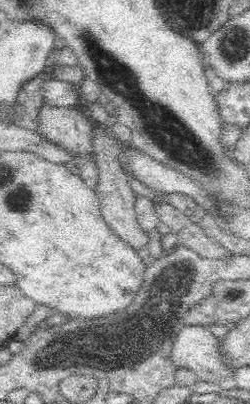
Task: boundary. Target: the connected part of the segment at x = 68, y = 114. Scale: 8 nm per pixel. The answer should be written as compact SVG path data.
M44 100L39 107L38 113L38 132L49 141L73 151L77 155L77 160L74 163L78 170L77 174L88 184L89 188L95 189L98 183L98 165L95 157L93 157L90 141L93 121L87 115L84 105L59 107L53 106Z

